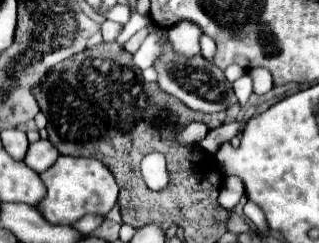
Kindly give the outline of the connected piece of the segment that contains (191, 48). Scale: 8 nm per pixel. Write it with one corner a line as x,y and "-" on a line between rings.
179,21
179,23
171,25
167,29
167,33
169,33
169,41
171,41
171,45
175,45
173,49
177,53
187,55
187,57
201,53
199,51
201,29
195,23
191,23
191,21

